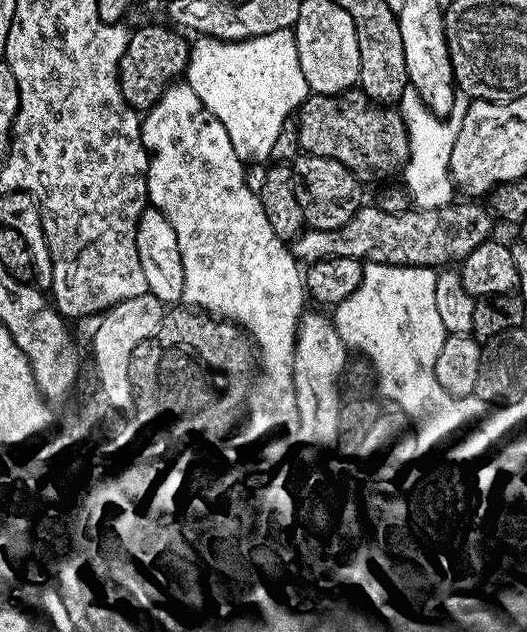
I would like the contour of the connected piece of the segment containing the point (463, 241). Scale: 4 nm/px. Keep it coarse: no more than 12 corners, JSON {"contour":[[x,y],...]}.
{"contour":[[479,203],[389,214],[304,228],[300,263],[447,267],[492,236]]}

